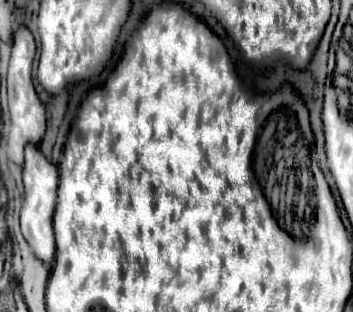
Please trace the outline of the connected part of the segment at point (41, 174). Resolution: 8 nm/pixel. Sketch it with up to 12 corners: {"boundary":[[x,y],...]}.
{"boundary":[[24,149],[20,229],[44,265],[56,245],[58,169]]}

